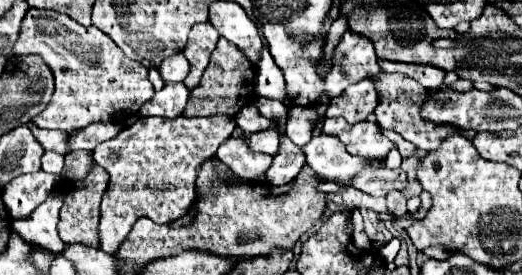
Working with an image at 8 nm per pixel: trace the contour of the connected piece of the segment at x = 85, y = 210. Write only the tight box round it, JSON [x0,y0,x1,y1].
[59,164,109,248]

